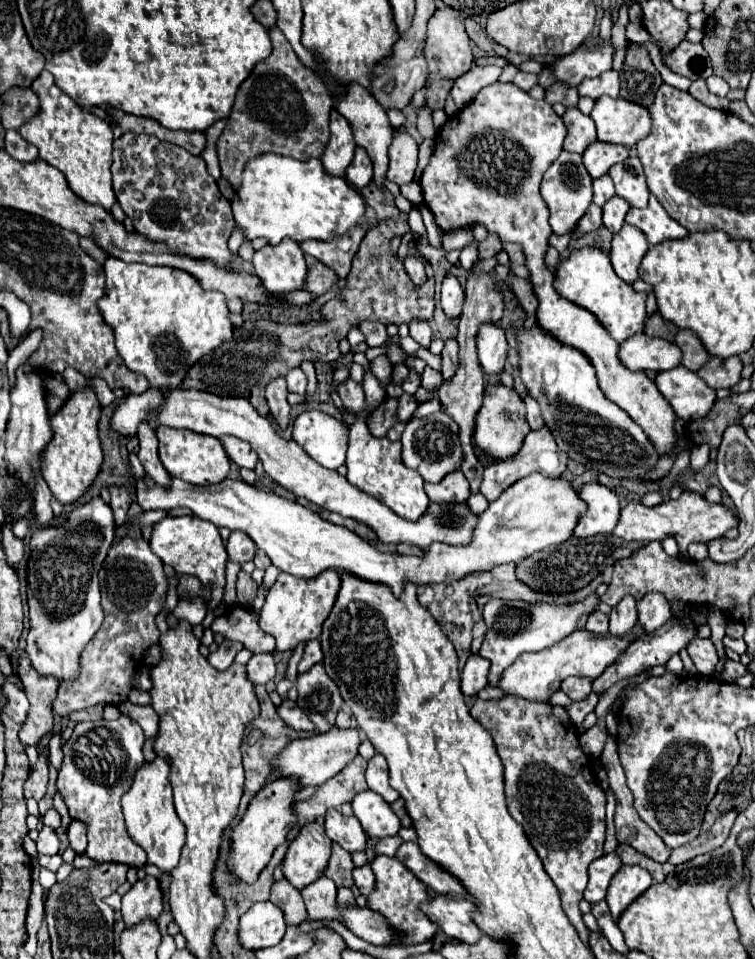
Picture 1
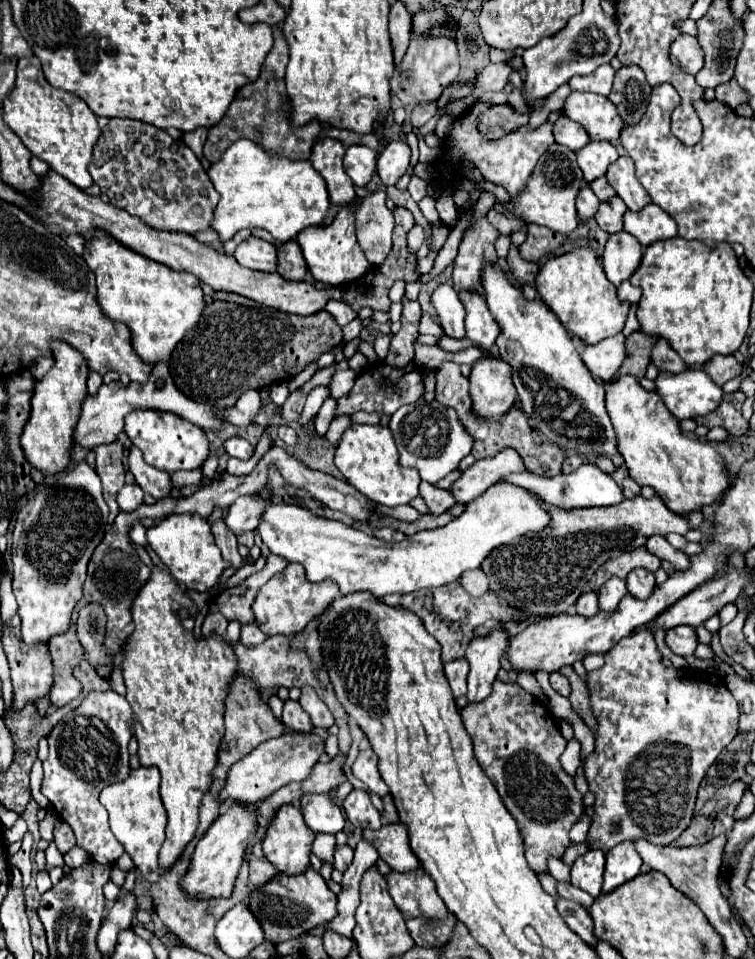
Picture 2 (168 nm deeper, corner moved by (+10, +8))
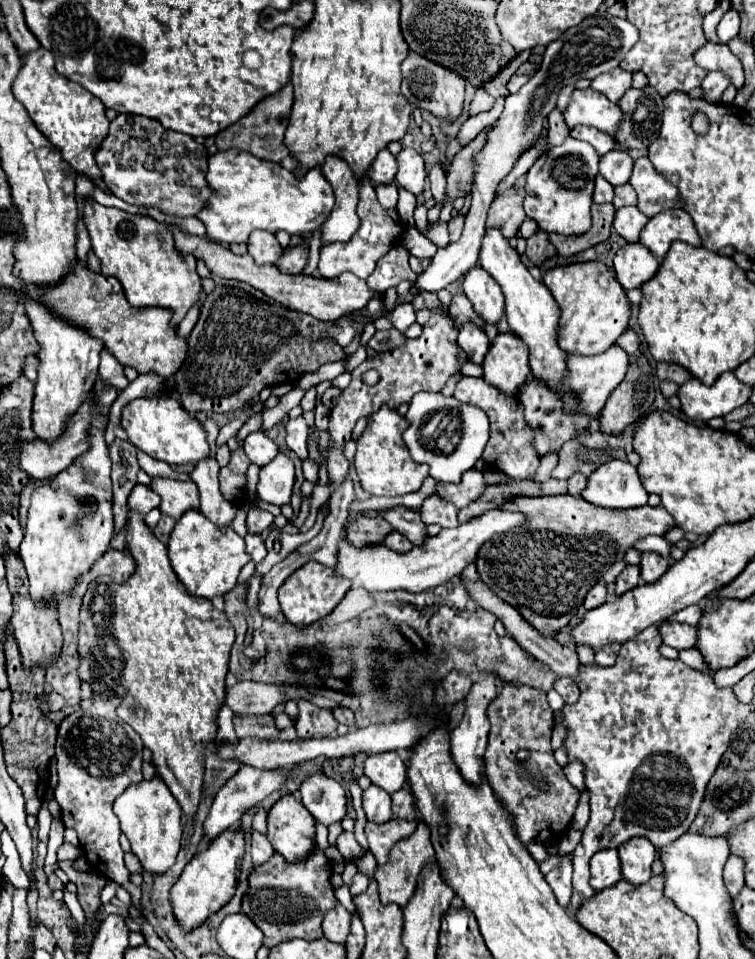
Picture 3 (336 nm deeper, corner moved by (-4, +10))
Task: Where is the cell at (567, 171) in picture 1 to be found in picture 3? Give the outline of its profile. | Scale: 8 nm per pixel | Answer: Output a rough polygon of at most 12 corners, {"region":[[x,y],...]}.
{"region":[[566,137],[528,171],[524,211],[582,235],[600,155]]}

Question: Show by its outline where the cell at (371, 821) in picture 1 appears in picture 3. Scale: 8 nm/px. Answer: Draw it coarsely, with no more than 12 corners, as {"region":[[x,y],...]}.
{"region":[[376,785],[362,793],[368,821],[392,819],[390,795]]}

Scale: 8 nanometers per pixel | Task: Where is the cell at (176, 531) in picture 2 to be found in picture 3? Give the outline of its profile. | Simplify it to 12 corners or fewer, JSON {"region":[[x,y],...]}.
{"region":[[186,511],[170,565],[194,597],[222,597],[250,561],[244,539]]}

